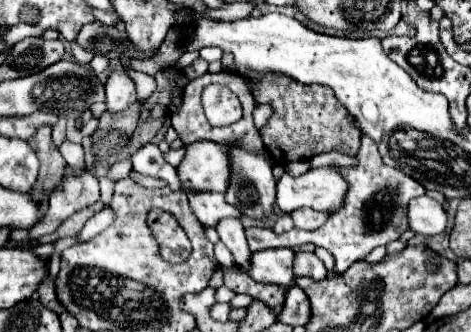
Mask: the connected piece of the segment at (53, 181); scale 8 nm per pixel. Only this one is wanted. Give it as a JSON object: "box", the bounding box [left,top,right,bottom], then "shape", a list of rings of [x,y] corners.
{"box":[28,126,66,202],"shape":[[[50,126],[38,128],[34,138],[28,140],[28,144],[34,148],[34,152],[40,158],[38,182],[30,192],[30,196],[38,202],[42,198],[42,194],[52,194],[52,190],[62,182],[66,162],[64,162],[62,154],[58,152],[58,146],[52,142],[52,128]]]}

